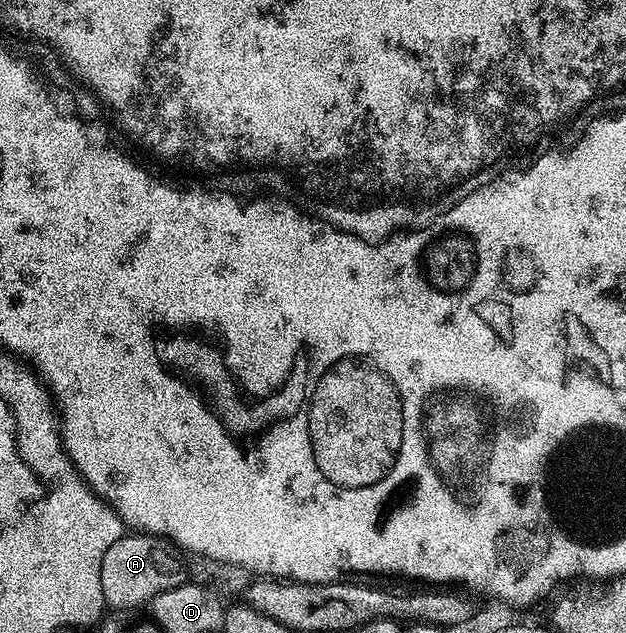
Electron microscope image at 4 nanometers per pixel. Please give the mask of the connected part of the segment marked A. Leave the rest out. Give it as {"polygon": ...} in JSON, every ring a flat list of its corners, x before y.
{"polygon":[[137,531,127,532,116,543,104,551,104,559,100,563,100,587,106,596,106,604,114,609,138,609,149,606,156,595,168,591,172,587,180,587,187,584,190,569,186,566,187,558,183,550,179,549,173,541,168,541,164,537,156,537,152,533,139,533]]}

